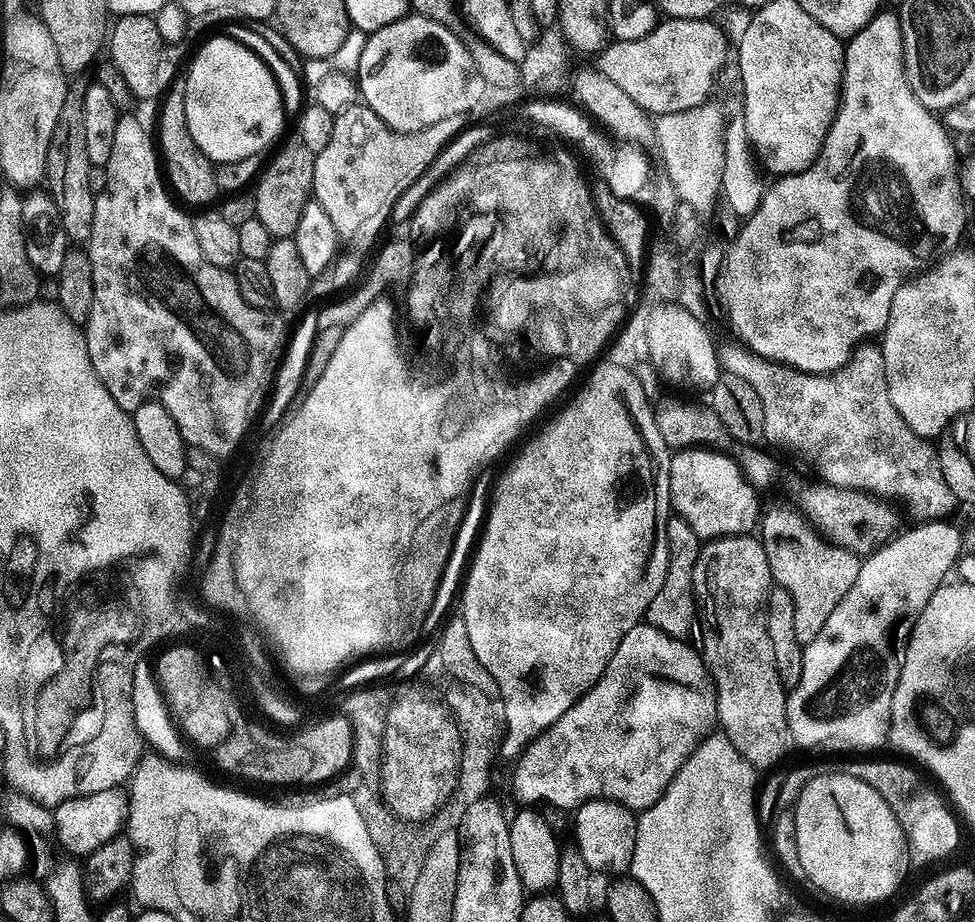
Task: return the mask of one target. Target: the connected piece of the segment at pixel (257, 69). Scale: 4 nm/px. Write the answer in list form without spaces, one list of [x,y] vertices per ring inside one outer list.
[[[227,34],[208,40],[196,52],[186,82],[186,126],[190,126],[190,138],[198,142],[209,160],[216,164],[238,162],[238,158],[250,158],[250,154],[261,154],[280,136],[284,128],[286,113],[280,101],[280,91],[274,82],[272,72],[244,44],[238,43]]]

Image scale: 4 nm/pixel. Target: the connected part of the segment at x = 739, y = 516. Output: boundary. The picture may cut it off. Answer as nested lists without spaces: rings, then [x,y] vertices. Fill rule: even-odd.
[[[712,446],[682,448],[671,453],[666,469],[670,478],[671,511],[690,522],[690,530],[694,530],[702,542],[716,540],[719,536],[746,536],[755,533],[762,515],[760,496],[756,493],[757,485],[745,476],[739,459],[735,455],[727,456],[724,452],[726,451]]]

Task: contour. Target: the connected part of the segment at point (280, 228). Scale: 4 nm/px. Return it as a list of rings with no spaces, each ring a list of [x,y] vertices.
[[[299,142],[288,144],[272,161],[263,165],[262,171],[254,184],[256,197],[256,220],[270,230],[273,238],[292,238],[298,230],[298,221],[302,210],[313,199],[315,155],[306,150]]]

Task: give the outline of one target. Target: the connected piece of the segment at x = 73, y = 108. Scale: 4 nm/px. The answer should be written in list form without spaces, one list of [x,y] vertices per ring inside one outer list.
[[[69,91],[66,102],[62,106],[62,114],[58,126],[54,130],[54,138],[48,151],[48,170],[46,184],[49,184],[50,195],[57,206],[61,218],[62,230],[66,230],[69,241],[87,242],[94,226],[94,206],[96,197],[90,194],[88,176],[92,163],[86,158],[86,144],[82,134],[82,100],[79,91]]]

